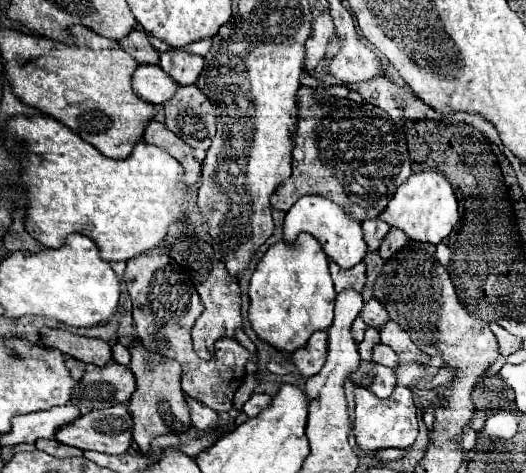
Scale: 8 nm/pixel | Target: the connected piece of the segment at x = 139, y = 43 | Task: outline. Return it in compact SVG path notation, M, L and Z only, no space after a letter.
M130 31L122 41L120 41L122 49L126 49L126 53L130 53L136 63L148 63L148 65L158 65L158 57L160 53L150 45L146 33L142 31Z

